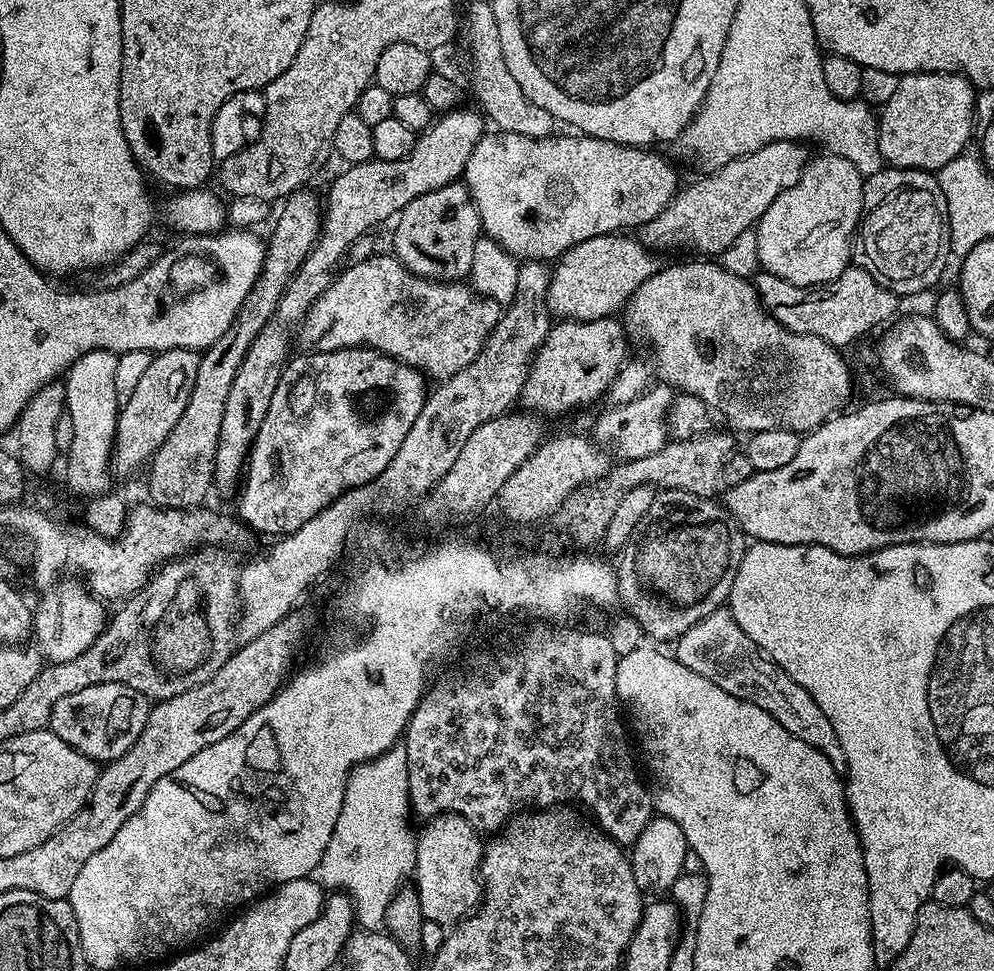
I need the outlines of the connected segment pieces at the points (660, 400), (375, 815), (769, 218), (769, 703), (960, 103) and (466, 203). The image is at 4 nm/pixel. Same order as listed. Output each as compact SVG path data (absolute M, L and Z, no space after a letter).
M656 382L630 402L608 406L596 420L595 439L604 446L613 444L617 454L624 460L637 460L650 454L658 454L658 450L662 450L662 446L670 439L668 411L673 399L674 389L669 384Z
M403 746L386 750L378 758L354 768L344 791L347 806L340 811L316 871L325 887L347 893L363 931L379 932L385 927L387 906L403 880L409 881L416 870L418 838L415 829L408 827L409 790Z
M831 154L820 155L824 156L818 157L817 160L816 157L809 159L808 165L804 168L802 178L798 178L798 182L794 182L794 186L790 186L790 190L782 190L782 194L778 194L778 198L774 198L774 202L770 202L766 214L762 214L762 218L756 221L754 225L754 233L756 232L756 256L760 259L759 267L763 269L763 271L774 274L778 278L782 278L786 282L790 282L799 288L812 288L815 284L828 284L849 268L850 261L854 256L854 237L857 235L864 210L865 177L861 176L860 171L846 158L833 156Z
M727 607L710 613L690 630L686 630L686 634L674 642L674 648L675 658L682 662L682 666L694 670L694 674L702 674L702 678L710 678L714 686L722 686L722 690L726 690L726 694L734 694L734 698L762 706L762 710L786 726L794 738L802 738L802 742L826 754L826 758L830 758L830 766L834 766L836 772L847 773L848 759L842 750L842 742L838 742L838 734L834 734L834 726L830 726L830 718L818 710L818 702L814 702L814 698L810 698L810 694L802 690L794 678L790 678L790 674L778 667L749 638Z
M910 72L899 77L896 89L888 96L888 105L878 116L880 137L878 146L885 165L893 168L920 168L935 173L946 162L961 155L972 136L976 115L977 89L957 72Z
M447 184L414 198L414 202L398 213L395 224L391 251L414 275L423 280L460 282L471 273L474 242L478 242L482 229L480 215L472 195L468 193L467 184Z

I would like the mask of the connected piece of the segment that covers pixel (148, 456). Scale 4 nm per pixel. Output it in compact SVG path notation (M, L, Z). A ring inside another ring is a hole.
M171 348L153 355L150 367L142 374L134 394L119 405L116 414L116 443L112 445L111 471L120 476L132 476L151 461L162 442L174 430L186 402L190 400L190 390L194 377L198 374L201 353L188 348Z

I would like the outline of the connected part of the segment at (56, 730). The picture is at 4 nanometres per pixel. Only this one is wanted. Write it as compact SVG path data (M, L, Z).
M100 683L58 698L48 719L49 731L100 764L111 763L137 741L145 728L151 703L148 697L122 683Z

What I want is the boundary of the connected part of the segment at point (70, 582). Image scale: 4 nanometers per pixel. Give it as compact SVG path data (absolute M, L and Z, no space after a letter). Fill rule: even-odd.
M76 578L57 580L41 596L44 597L41 598L40 605L35 605L32 613L35 643L51 663L70 662L78 658L78 654L85 652L104 631L106 627L105 605Z

